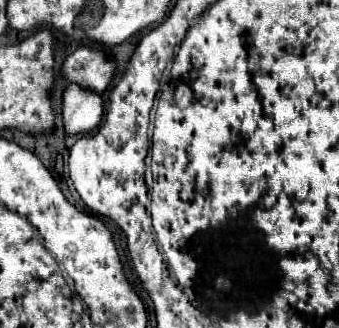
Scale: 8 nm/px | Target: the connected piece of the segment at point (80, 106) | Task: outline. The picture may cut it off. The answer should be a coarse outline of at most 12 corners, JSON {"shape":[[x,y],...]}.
{"shape":[[69,84],[63,94],[67,134],[99,126],[103,96]]}

